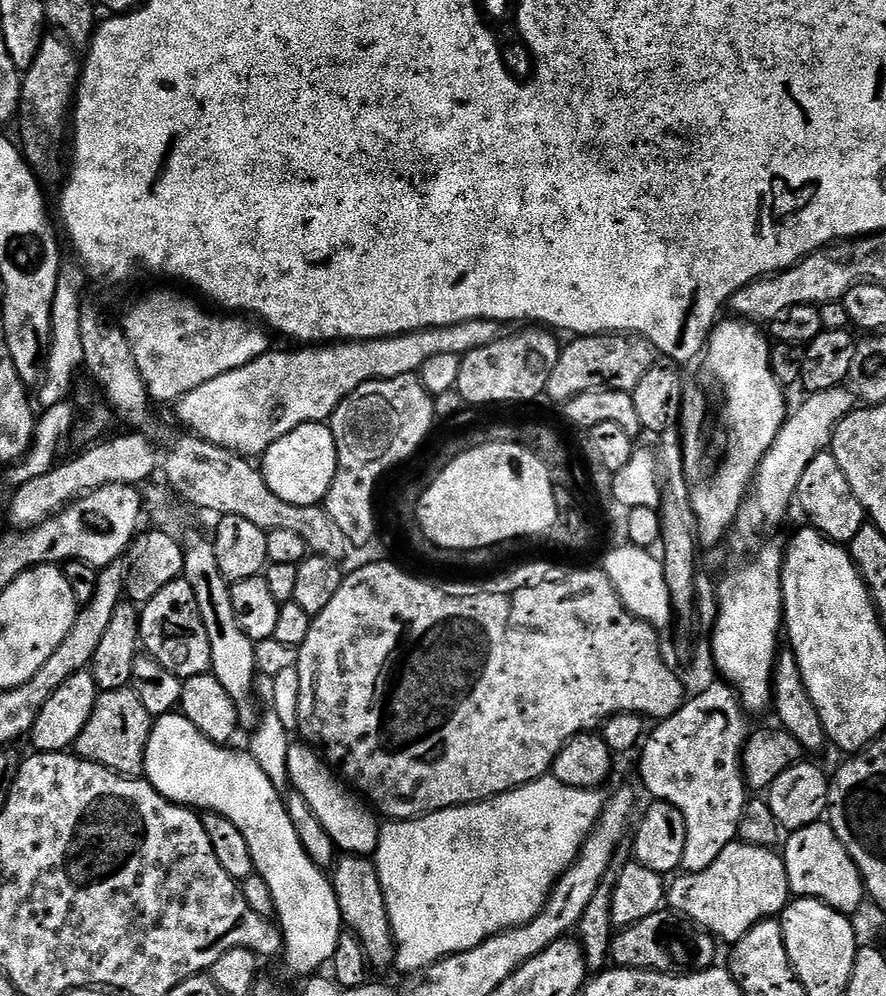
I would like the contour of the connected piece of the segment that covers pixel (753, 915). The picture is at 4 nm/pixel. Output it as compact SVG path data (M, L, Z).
M733 842L701 872L684 872L666 888L666 904L671 911L711 932L728 946L741 940L763 920L779 917L790 902L783 855L771 847Z

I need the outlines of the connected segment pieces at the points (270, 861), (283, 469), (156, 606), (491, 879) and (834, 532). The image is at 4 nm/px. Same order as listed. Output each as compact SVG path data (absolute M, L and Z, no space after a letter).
M173 710L165 716L153 719L150 738L146 742L143 779L172 804L183 804L193 810L204 808L205 813L217 812L222 818L230 818L230 822L234 822L234 826L242 830L242 838L246 838L246 846L250 846L250 858L254 858L255 875L261 876L266 886L270 886L270 894L274 898L275 919L284 938L282 961L299 978L319 973L323 969L320 967L323 964L325 967L331 961L344 928L344 919L338 910L338 898L325 869L317 866L302 850L302 842L298 842L298 834L294 831L294 822L290 822L285 797L282 794L280 796L276 790L277 785L269 779L250 752L235 752L232 746L208 740L206 734L202 734L198 726L194 726L194 722Z
M327 423L303 424L298 426L298 430L290 430L290 434L278 438L274 446L267 448L262 457L266 486L270 486L282 502L290 502L294 506L319 505L328 495L339 465L334 434Z
M183 578L162 586L148 604L143 605L140 613L140 643L143 651L151 656L172 676L179 676L181 681L195 676L207 676L212 670L210 658L210 634L202 622L198 610L198 598L190 590L190 582Z
M549 774L521 788L503 792L500 796L479 800L476 804L463 804L457 808L438 810L431 812L428 816L418 816L415 820L394 820L385 823L380 829L374 863L378 870L382 894L386 898L386 910L390 914L392 936L396 939L395 971L404 972L403 974L421 972L424 968L429 968L432 964L437 964L439 960L445 960L448 956L462 954L466 950L474 950L474 946L486 942L492 936L497 936L499 932L509 932L511 928L521 928L540 915L553 886L559 882L565 870L575 862L584 841L592 835L597 821L600 820L606 799L605 793L602 793L603 791L591 788L571 788L558 782Z
M831 451L818 454L814 462L806 466L806 474L802 474L802 482L798 482L796 487L796 500L798 508L800 504L805 518L808 519L805 521L821 532L827 540L841 546L847 546L866 522L862 502L858 502L854 490L850 490L846 473L842 466L838 466L838 458L834 458Z

